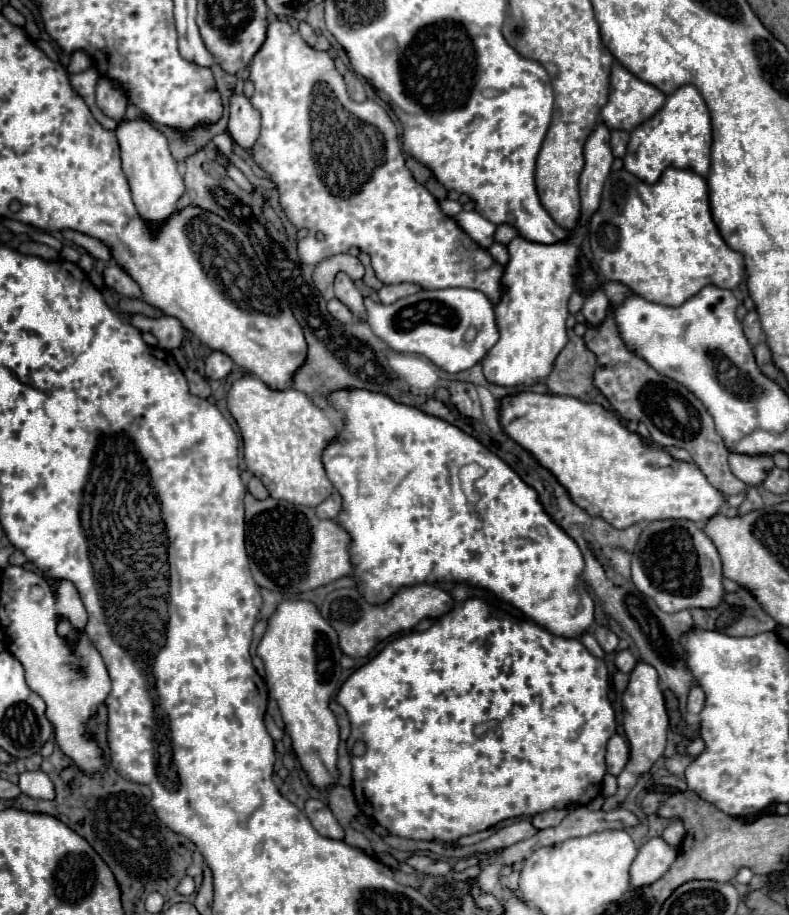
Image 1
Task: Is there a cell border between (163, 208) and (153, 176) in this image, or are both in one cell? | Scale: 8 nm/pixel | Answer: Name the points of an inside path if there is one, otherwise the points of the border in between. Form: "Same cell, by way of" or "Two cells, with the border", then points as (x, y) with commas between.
Same cell, by way of (169, 189)

